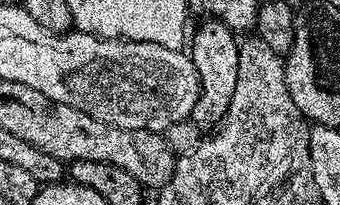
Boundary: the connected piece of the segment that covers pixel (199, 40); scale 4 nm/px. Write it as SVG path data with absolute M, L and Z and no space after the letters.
M208 18L203 23L205 24L190 36L190 55L200 79L200 97L190 118L202 130L212 130L226 118L226 110L230 110L230 98L234 98L234 86L238 86L240 46L237 33L227 28L222 21Z

